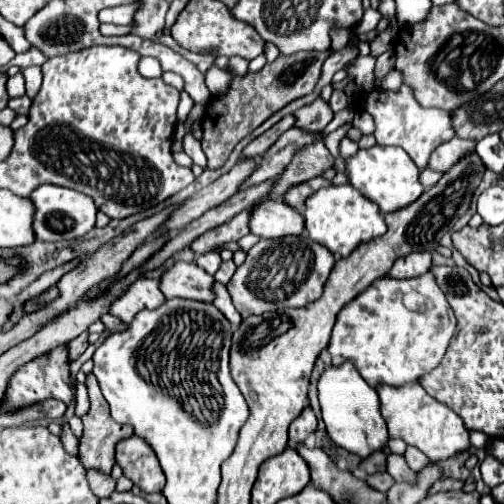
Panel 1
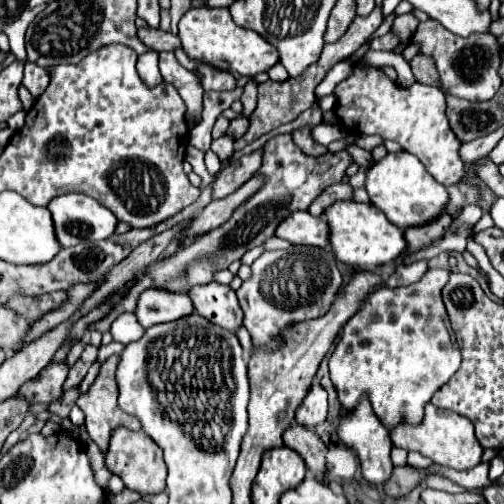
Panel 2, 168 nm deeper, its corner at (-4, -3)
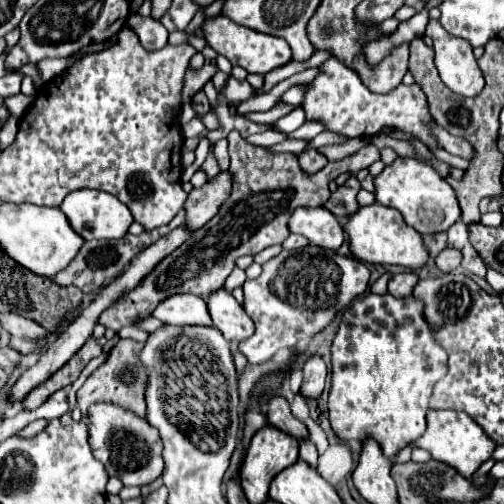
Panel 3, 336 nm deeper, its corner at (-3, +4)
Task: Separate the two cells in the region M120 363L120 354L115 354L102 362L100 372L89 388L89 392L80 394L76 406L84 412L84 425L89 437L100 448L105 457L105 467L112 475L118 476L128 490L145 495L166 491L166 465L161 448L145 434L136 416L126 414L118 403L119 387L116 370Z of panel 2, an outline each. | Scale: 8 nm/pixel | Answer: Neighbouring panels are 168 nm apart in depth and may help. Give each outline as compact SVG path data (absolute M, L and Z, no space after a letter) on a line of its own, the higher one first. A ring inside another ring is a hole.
M115 354L102 362L100 372L89 388L89 392L80 394L76 400L76 406L84 412L84 425L86 426L89 437L97 447L100 448L102 453L107 452L109 446L109 437L113 429L120 427L127 427L134 431L142 430L142 425L136 416L126 414L118 403L119 387L116 380L116 370L120 363L120 354Z
M127 427L113 429L104 457L104 466L112 475L118 476L128 490L133 490L142 497L166 491L168 471L166 471L161 448L143 430L134 431Z

